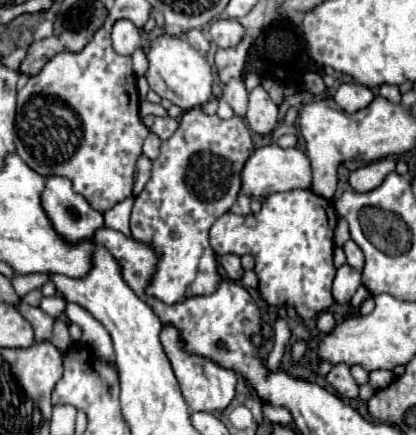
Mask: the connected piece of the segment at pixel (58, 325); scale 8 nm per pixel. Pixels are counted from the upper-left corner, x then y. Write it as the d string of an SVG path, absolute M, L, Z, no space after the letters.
M56 319L54 323L54 337L52 337L52 343L58 347L58 349L64 349L70 345L70 333L68 333L68 323L62 321L62 319Z

